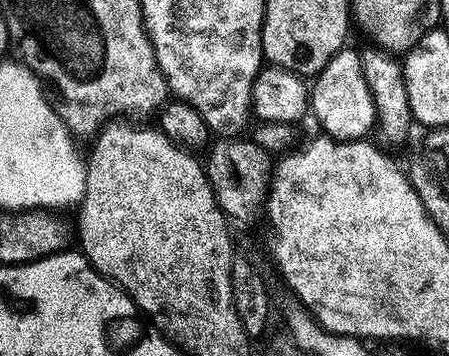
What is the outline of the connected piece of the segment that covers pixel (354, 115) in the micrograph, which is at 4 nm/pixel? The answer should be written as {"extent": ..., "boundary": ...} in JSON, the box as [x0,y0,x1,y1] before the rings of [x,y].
{"extent":[310,46,377,140],"boundary":[[[346,46],[321,72],[317,72],[310,88],[310,112],[316,115],[321,124],[323,135],[333,140],[359,140],[369,135],[372,124],[377,123],[374,98],[370,94],[370,86],[366,86],[366,78],[362,74],[362,62],[359,51],[352,46]]]}

